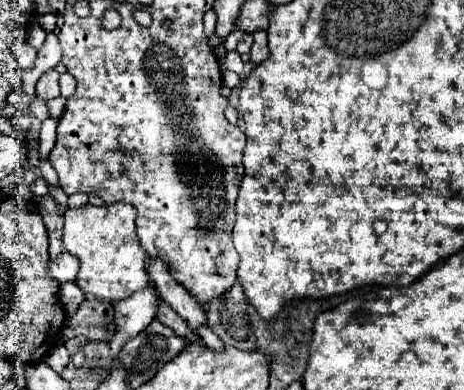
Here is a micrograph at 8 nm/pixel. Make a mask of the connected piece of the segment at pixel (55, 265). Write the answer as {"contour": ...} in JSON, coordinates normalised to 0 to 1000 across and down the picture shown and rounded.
{"contour":[[[134,646],[125,651],[116,667],[108,667],[103,687],[108,687],[108,703],[125,718],[125,723],[159,723],[164,703],[168,703],[168,662],[151,646]]]}

